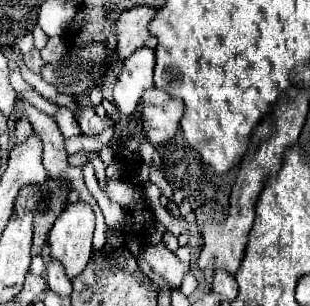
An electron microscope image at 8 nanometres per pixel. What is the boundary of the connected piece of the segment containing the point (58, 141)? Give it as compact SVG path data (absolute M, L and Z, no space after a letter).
M19 101L19 103L17 103L17 107L19 107L21 115L27 115L27 117L29 117L29 121L31 121L33 129L39 133L39 137L41 137L41 141L43 141L43 165L45 165L47 173L49 173L51 177L61 177L61 179L65 179L65 181L67 181L67 183L69 183L69 185L71 185L75 191L79 191L79 201L87 203L87 205L93 209L93 213L95 213L95 219L97 219L95 233L93 233L93 249L95 249L95 251L103 249L103 245L105 245L105 233L107 233L107 229L109 229L109 227L107 227L107 223L105 223L105 219L103 219L103 213L101 213L101 209L99 209L97 201L93 199L93 195L91 195L91 193L89 193L89 189L85 187L85 181L83 181L81 167L71 167L71 165L67 163L65 139L63 139L63 135L61 135L59 127L57 127L55 119L53 119L53 117L49 117L49 115L45 115L45 113L41 113L39 109L35 109L33 105L29 105L29 103L25 103L25 101Z

